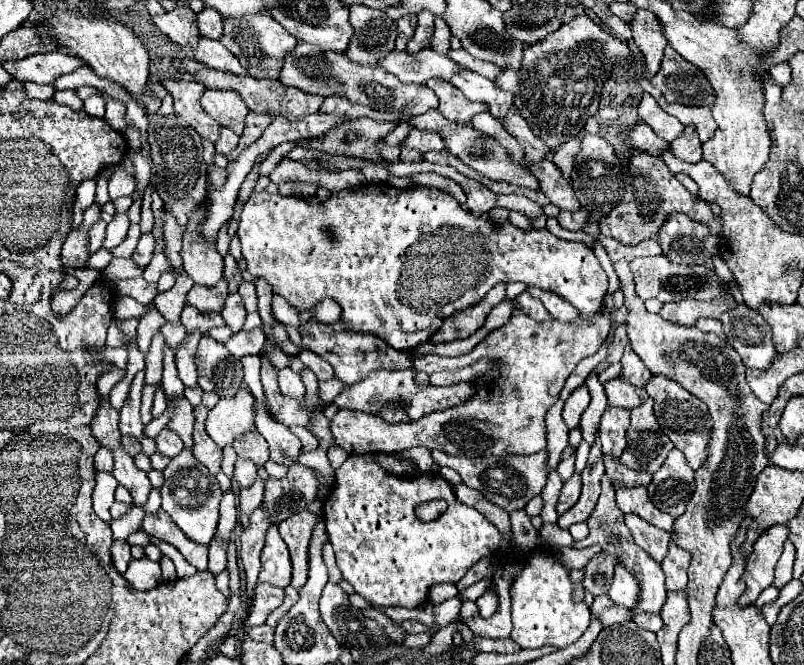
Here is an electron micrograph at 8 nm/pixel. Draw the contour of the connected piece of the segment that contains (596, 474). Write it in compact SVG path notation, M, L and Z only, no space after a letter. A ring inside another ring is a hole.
M597 439L591 445L587 465L585 465L585 469L581 473L581 479L583 479L581 497L579 497L579 501L569 511L559 515L559 521L557 521L559 527L569 529L573 523L585 521L587 515L591 515L591 511L593 511L593 507L597 503L597 497L601 493L601 477L605 473L605 467L603 467L601 459L603 459L603 451L601 451L601 441Z

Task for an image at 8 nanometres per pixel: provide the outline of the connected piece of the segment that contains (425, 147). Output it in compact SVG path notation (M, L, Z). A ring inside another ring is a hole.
M411 129L409 135L405 137L403 145L417 149L419 153L429 153L429 151L443 151L443 139L439 133L431 133L431 131L419 131L419 129Z

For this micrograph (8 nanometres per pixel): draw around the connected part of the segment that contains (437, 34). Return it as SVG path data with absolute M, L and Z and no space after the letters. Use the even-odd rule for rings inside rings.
M436 15L434 28L429 49L437 51L439 55L447 55L451 51L451 33L449 33L449 27L447 27L447 23L443 23L443 19L440 16Z

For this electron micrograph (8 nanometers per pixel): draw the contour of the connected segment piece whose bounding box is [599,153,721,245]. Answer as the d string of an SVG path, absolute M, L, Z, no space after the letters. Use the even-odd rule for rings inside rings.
M637 153L633 157L629 157L627 161L627 173L625 173L625 195L623 201L611 209L609 215L605 215L599 221L599 231L605 237L617 239L623 245L639 245L645 239L655 237L655 233L659 231L659 227L665 223L667 215L679 211L689 215L693 221L705 223L711 231L711 235L721 235L721 221L719 217L713 215L711 207L699 199L693 197L677 179L675 175L667 169L667 165L653 155L647 153Z

